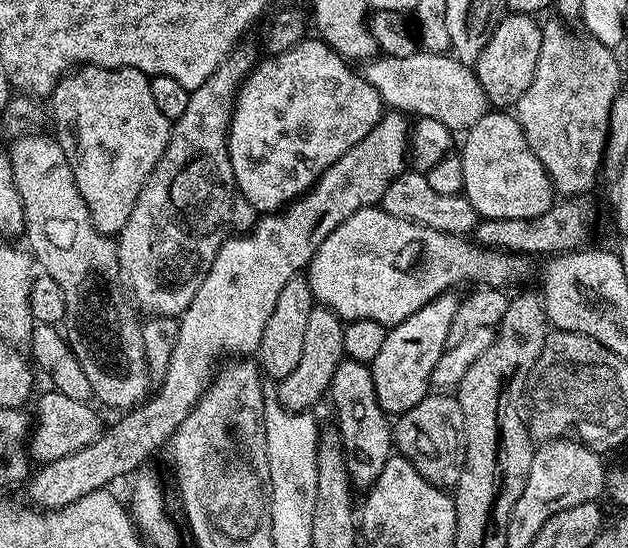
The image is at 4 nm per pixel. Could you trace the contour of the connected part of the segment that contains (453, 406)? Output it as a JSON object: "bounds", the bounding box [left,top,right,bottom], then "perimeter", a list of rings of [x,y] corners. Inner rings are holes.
{"bounds":[392,394,464,490],"perimeter":[[[428,394],[412,410],[401,413],[392,424],[392,444],[423,479],[435,487],[450,490],[457,485],[464,463],[464,414],[450,394]]]}

